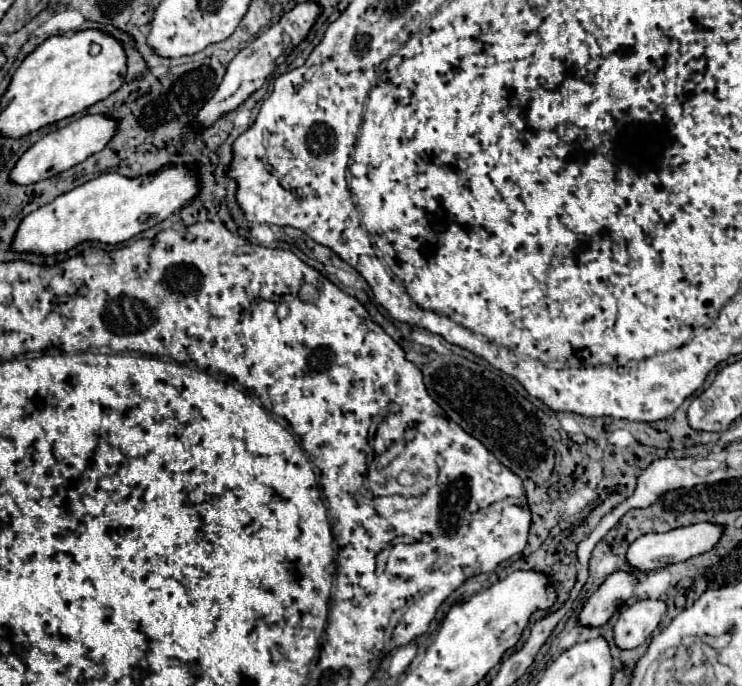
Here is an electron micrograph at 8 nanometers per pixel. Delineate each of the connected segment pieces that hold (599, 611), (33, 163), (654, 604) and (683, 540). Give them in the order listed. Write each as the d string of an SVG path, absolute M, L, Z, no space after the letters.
M617 571L609 575L579 611L579 619L577 619L579 625L583 627L605 625L613 617L613 613L631 597L635 585L637 585L637 577L633 573Z
M83 115L75 121L71 121L69 125L65 125L63 129L57 129L49 135L45 135L43 139L39 139L37 143L33 143L15 163L15 167L11 169L11 183L19 183L19 185L31 185L43 179L49 179L53 175L59 175L71 167L75 167L77 163L83 163L89 155L99 153L109 139L115 135L117 131L117 121L109 119L105 115Z
M637 601L635 605L621 611L615 627L613 641L619 649L635 649L657 629L665 615L667 605L663 601Z
M697 523L697 525L691 525L691 527L679 527L679 529L673 529L673 531L667 531L667 533L641 535L637 541L633 541L629 545L625 559L633 569L653 571L653 569L659 569L659 567L665 567L665 565L671 565L671 563L681 563L681 561L687 561L689 557L711 551L717 545L721 533L723 533L721 525Z

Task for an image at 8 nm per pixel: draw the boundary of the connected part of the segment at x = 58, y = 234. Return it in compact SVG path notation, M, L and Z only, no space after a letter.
M185 165L163 167L163 171L157 171L155 175L137 179L127 179L119 173L103 173L27 215L27 219L19 223L19 231L15 231L11 249L17 253L55 255L67 253L83 241L119 245L183 209L197 191L199 175Z

